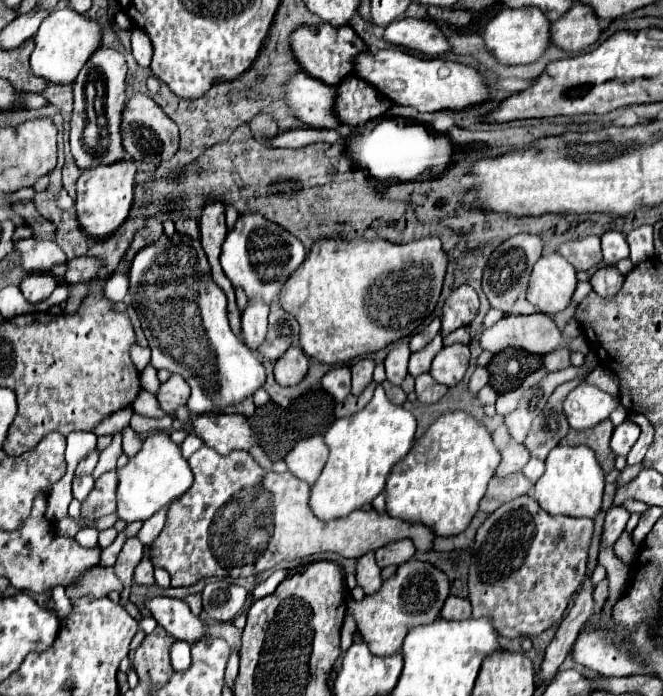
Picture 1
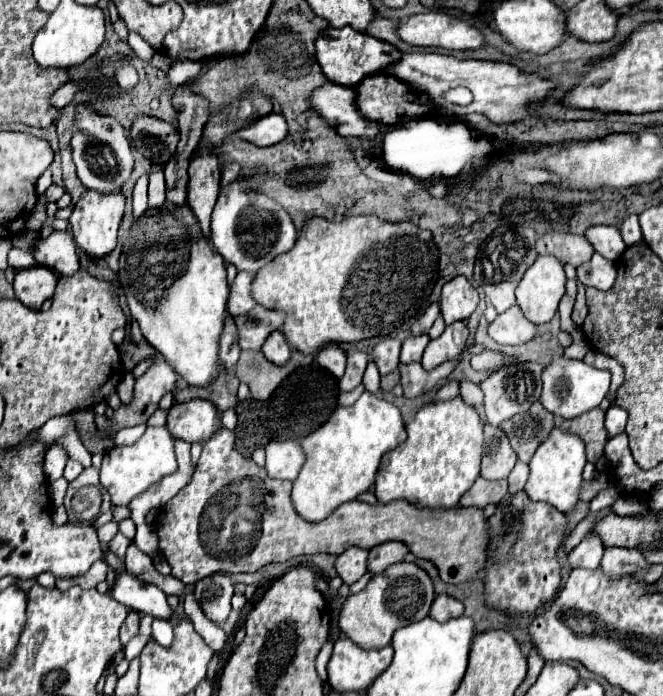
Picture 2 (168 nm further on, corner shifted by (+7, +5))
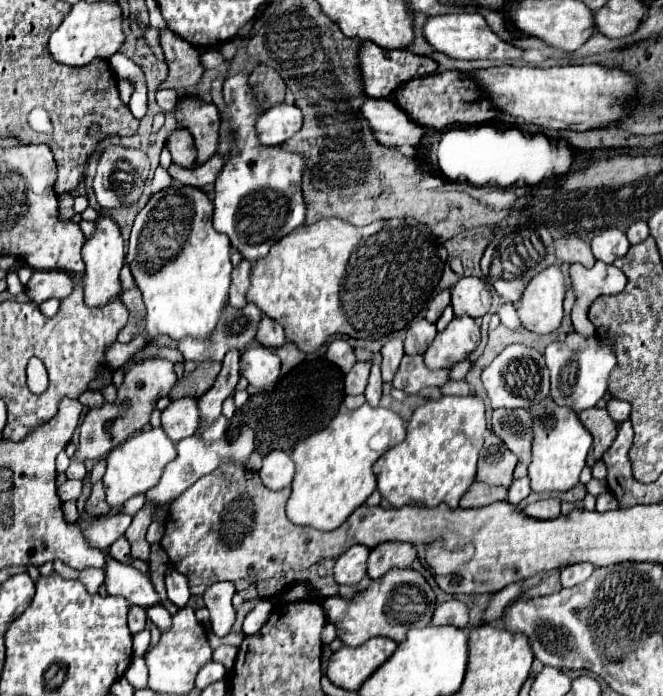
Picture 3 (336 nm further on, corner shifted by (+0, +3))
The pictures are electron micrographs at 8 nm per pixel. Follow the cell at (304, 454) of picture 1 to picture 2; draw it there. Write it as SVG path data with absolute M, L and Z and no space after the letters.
M283 440L283 442L269 442L267 450L267 464L265 470L273 478L281 480L295 480L305 464L305 452L301 448L301 440Z

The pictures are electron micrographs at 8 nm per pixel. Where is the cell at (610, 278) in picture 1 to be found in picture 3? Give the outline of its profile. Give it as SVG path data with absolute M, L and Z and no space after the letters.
M596 262L592 268L584 268L580 264L570 266L570 288L574 290L576 302L572 308L572 324L574 328L584 334L592 336L596 330L588 320L588 308L598 296L612 296L624 290L626 276L612 264Z

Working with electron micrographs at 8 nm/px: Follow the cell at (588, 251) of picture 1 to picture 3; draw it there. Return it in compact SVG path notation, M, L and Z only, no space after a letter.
M560 238L554 242L554 252L558 256L558 262L568 262L568 264L582 264L586 268L594 266L596 258L590 250L590 244L586 244L580 238Z

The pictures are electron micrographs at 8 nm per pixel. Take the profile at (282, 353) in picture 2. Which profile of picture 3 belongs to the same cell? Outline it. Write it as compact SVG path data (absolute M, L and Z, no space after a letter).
M262 316L262 322L258 326L258 334L256 334L256 340L266 346L266 348L278 348L278 346L284 346L286 342L286 336L284 336L284 328L268 318L268 316Z

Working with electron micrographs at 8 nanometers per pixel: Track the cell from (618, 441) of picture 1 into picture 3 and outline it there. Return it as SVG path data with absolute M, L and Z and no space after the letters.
M610 398L610 400L608 400L606 410L608 410L608 414L612 416L612 420L614 420L614 422L618 422L618 424L622 424L624 420L628 420L628 418L630 418L630 402L626 402L626 400Z

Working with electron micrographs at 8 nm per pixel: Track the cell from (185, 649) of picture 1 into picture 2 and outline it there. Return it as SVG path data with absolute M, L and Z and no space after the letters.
M153 620L153 638L163 646L173 644L173 624L167 620Z

